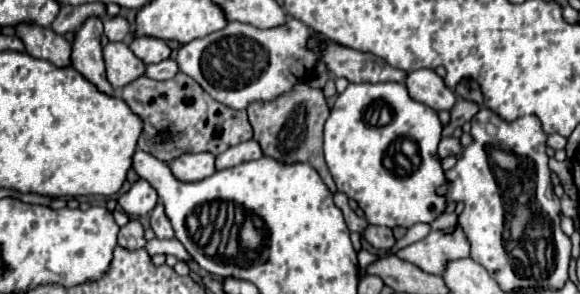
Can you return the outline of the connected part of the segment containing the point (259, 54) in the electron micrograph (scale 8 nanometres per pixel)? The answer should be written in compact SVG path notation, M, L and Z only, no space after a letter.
M288 17L284 25L270 29L230 21L224 29L214 31L200 41L182 45L176 63L182 73L190 75L216 101L232 109L246 109L254 101L272 101L290 91L302 81L296 73L304 73L304 81L314 77L314 67L320 63L326 41L318 39L318 47L308 49L310 39L318 39L318 33L294 17Z

